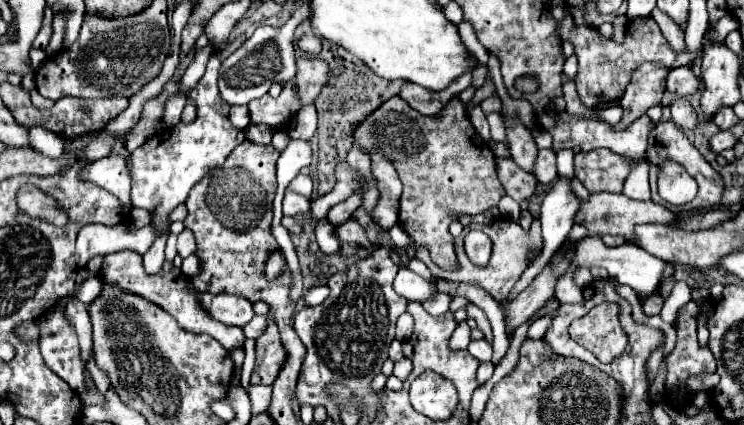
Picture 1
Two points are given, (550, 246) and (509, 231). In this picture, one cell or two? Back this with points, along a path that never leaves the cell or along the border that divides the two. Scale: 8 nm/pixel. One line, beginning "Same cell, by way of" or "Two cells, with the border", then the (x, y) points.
Two cells, with the border (539, 218), (540, 222), (542, 223), (543, 236), (543, 250), (542, 253), (539, 253)

